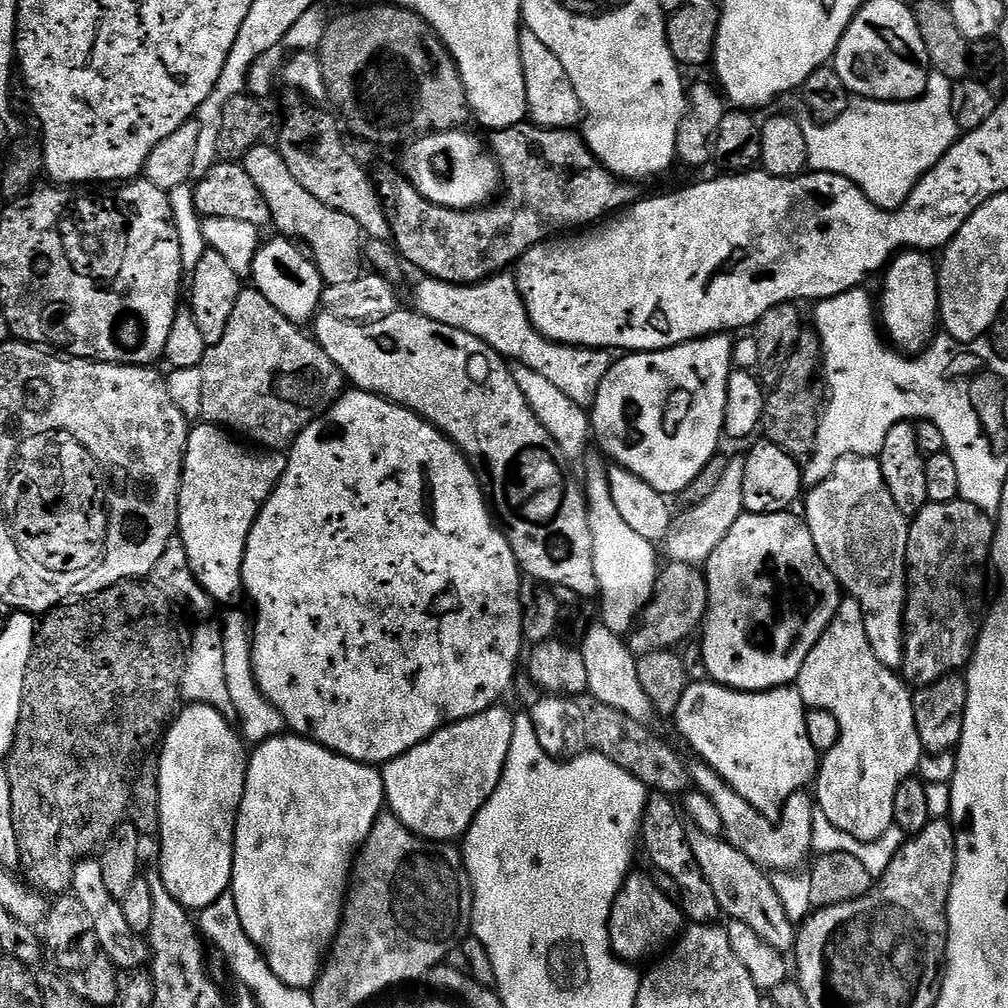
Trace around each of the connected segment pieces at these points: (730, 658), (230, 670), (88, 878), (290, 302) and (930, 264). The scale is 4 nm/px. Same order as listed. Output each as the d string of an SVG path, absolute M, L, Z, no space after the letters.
M786 511L740 516L708 559L708 613L702 625L704 668L715 683L725 688L769 692L771 688L791 685L802 670L802 662L806 662L806 654L814 650L841 602L841 589L826 562L822 562L807 524L799 515L792 515Z
M228 610L222 619L222 655L226 658L226 687L230 689L230 702L234 702L238 731L249 745L265 744L285 731L284 715L262 695L256 685L252 669L252 641L250 639L250 616L240 610Z
M85 857L75 864L72 875L71 893L82 906L86 906L90 914L90 922L94 922L94 934L99 951L114 962L114 966L120 972L129 972L135 968L144 968L151 961L152 949L148 947L148 941L143 935L134 930L130 930L130 925L126 923L126 918L122 914L120 901L110 894L103 885L102 866L99 859Z
M287 238L275 239L269 244L268 241L261 243L256 251L251 283L287 320L307 325L307 320L309 323L321 311L326 287L324 279L311 255L299 243Z
M905 250L893 256L888 267L883 269L884 293L880 300L878 296L878 320L886 336L888 331L887 339L901 353L919 354L937 335L940 310L937 275L937 261L929 253L915 250Z

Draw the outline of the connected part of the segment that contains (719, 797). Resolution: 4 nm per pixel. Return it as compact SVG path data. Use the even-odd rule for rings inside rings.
M693 763L690 768L690 780L695 791L706 794L710 802L714 802L718 815L722 817L723 839L727 840L730 846L742 850L746 858L750 858L761 868L788 870L796 866L799 860L809 859L808 852L813 851L812 831L817 809L814 807L813 797L807 791L792 795L785 804L782 815L773 822L758 810L754 810L754 806L750 806L750 802L746 802L742 794L735 792L709 764Z

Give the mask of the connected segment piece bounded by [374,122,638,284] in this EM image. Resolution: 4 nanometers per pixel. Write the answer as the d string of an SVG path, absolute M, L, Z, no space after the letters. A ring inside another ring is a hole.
M525 122L523 124L515 124L509 128L498 128L491 133L492 148L490 144L490 155L496 161L499 175L508 183L508 197L505 200L497 199L495 202L489 203L487 206L479 208L457 208L446 204L435 204L424 199L422 193L411 184L407 176L396 172L380 172L375 173L376 189L380 192L380 200L384 204L384 212L388 216L388 225L392 228L392 236L394 237L394 247L405 261L408 260L414 267L420 271L425 277L441 280L442 282L450 282L451 284L477 284L483 280L489 280L492 276L499 276L505 270L511 269L523 256L526 250L530 250L535 244L541 244L543 240L553 239L561 234L571 233L573 230L584 230L589 226L595 225L597 222L603 221L605 218L611 217L613 214L625 209L629 204L637 199L637 185L627 180L620 179L614 175L611 170L604 167L600 163L599 158L588 149L588 144L584 141L583 135L579 131L570 128L540 128L537 124Z

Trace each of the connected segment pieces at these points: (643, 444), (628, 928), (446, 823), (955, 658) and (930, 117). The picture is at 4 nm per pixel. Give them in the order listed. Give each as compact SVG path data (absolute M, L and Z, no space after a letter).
M717 334L715 336L701 336L699 340L691 340L685 344L679 344L673 348L663 348L657 352L634 352L624 354L613 363L612 369L606 374L606 378L602 378L602 386L598 386L598 394L596 401L592 403L590 409L590 428L594 433L594 440L600 443L599 451L603 453L613 465L630 470L638 478L642 478L642 482L649 484L654 490L665 494L679 494L686 486L690 486L690 482L694 482L694 478L698 478L698 474L702 470L702 466L706 466L706 462L710 462L713 456L717 455L716 448L722 441L724 436L724 415L726 414L726 382L730 378L730 374L734 370L732 361L733 337L728 334Z
M633 871L620 888L612 913L608 919L608 937L612 943L612 950L625 962L636 960L651 961L655 952L663 953L664 944L671 945L681 935L685 927L686 917L680 911L679 903L671 901L655 885L654 878L647 871Z
M493 706L476 716L457 720L454 724L445 724L428 740L383 765L384 799L392 815L398 817L402 826L406 826L423 840L456 842L463 837L480 808L486 806L490 794L494 794L502 778L506 758L510 754L510 742L514 738L514 712L504 707Z
M962 499L950 502L928 504L917 516L911 517L908 525L908 545L906 546L906 567L908 569L908 598L904 601L904 661L901 662L898 672L909 689L925 688L942 678L959 673L967 669L976 653L976 643L980 637L980 630L984 626L986 603L984 604L984 591L988 588L988 572L990 576L990 561L992 558L992 543L996 541L996 525L993 517L986 515L978 506Z
M932 72L928 78L928 89L924 91L924 95L918 100L903 100L900 104L892 104L889 100L866 100L856 98L849 103L848 109L838 118L834 118L828 124L812 122L807 125L806 135L808 138L808 168L814 172L833 172L842 178L846 178L850 182L854 182L862 190L862 194L866 194L866 198L870 202L881 206L899 206L903 204L904 199L914 190L914 186L919 182L928 171L939 162L940 159L950 150L950 146L956 143L958 139L958 129L954 122L954 114L952 113L952 86L953 81L946 79L942 74Z

